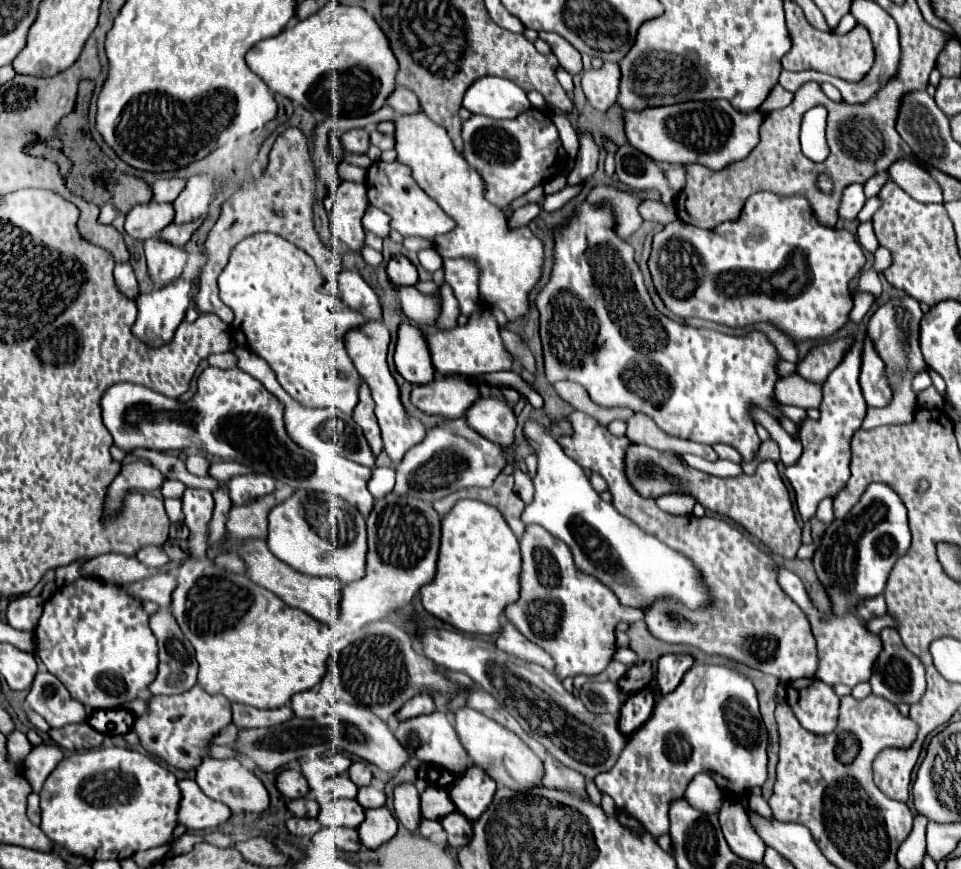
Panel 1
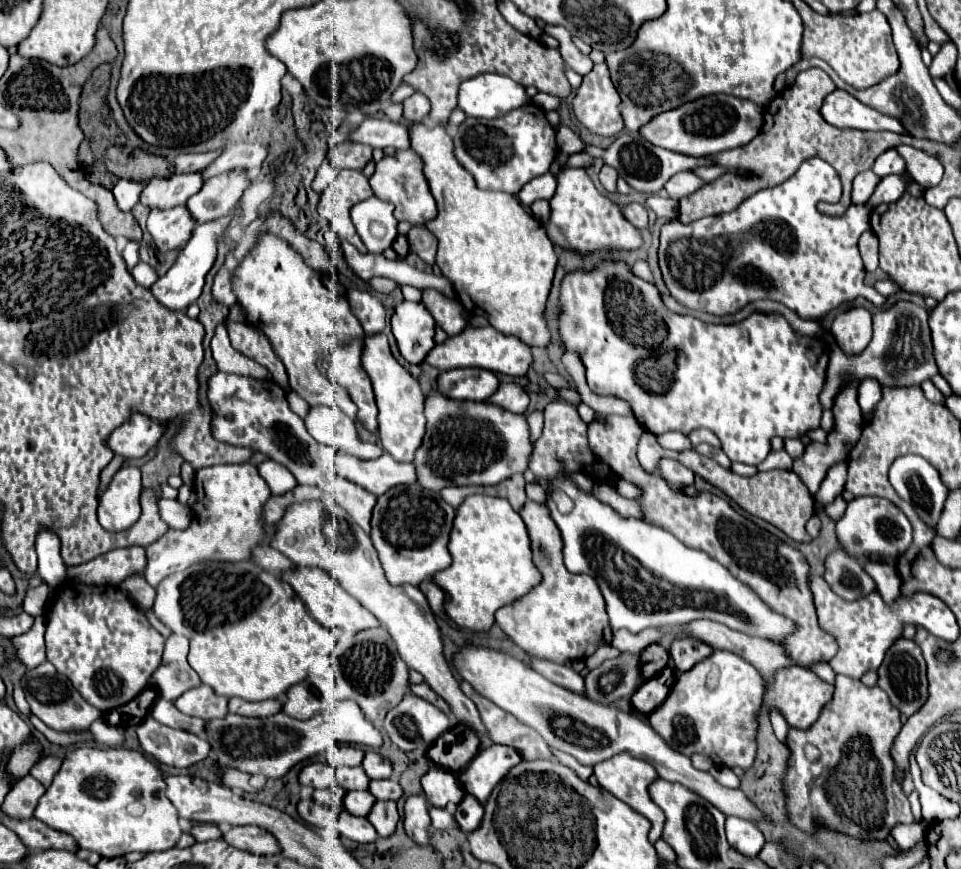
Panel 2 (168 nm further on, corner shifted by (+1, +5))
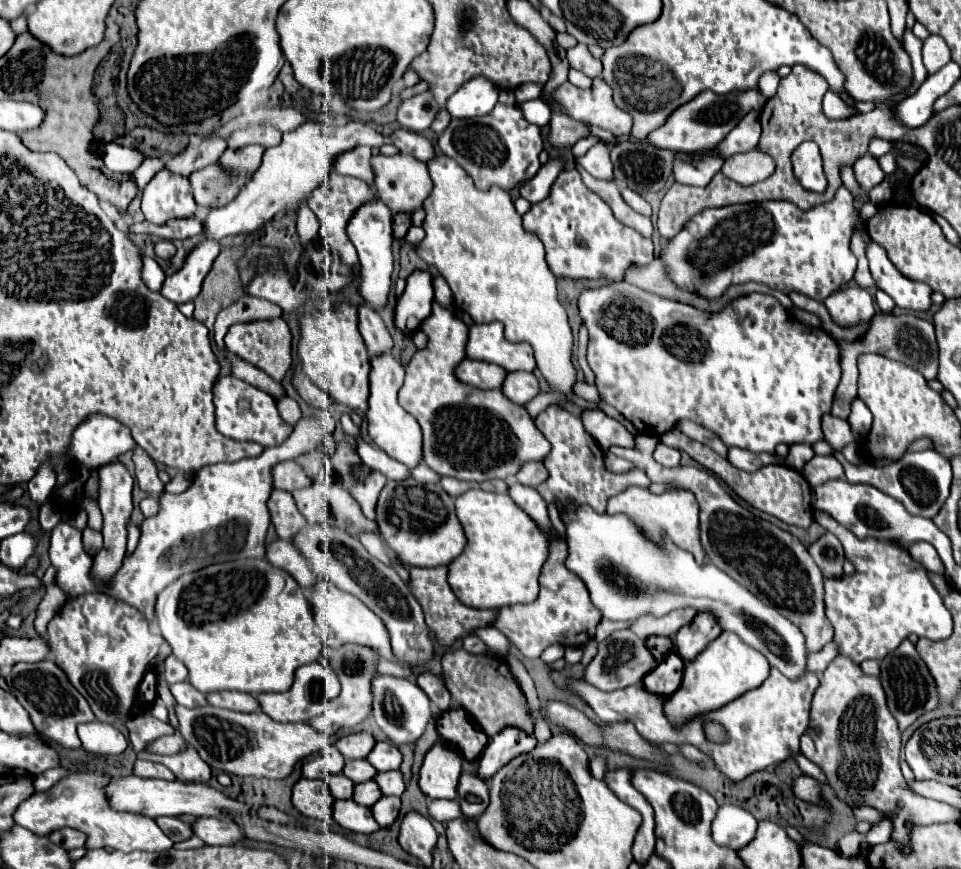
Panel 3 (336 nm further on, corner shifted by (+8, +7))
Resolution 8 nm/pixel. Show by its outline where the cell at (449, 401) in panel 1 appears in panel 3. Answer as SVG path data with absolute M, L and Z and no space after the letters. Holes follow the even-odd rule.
M465 358L455 368L455 376L457 376L457 380L463 380L465 384L469 384L473 388L493 390L493 388L501 388L501 384L503 384L503 380L505 380L507 374L497 364L477 362L477 360L467 360Z

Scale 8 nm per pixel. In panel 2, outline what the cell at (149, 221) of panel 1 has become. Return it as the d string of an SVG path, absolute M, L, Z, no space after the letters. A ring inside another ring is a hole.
M202 172L172 174L170 178L152 178L142 194L142 204L152 206L176 206L184 204L202 186Z

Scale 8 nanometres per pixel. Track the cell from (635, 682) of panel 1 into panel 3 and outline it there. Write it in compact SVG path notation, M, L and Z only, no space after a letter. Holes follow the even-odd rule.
M651 636L645 640L645 644L657 662L665 660L665 656L673 650L673 640L669 640L665 636Z

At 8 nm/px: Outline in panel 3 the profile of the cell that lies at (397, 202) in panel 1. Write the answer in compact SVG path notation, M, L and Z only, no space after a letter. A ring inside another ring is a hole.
M399 152L395 156L383 156L383 154L373 156L371 162L373 162L373 174L375 174L373 186L377 190L377 198L383 200L393 214L399 214L399 212L411 214L421 208L423 200L429 196L429 192L433 188L433 180L429 176L429 170L421 160Z

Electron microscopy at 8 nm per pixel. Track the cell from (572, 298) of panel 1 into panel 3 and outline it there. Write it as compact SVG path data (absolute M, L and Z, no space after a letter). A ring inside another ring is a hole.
M609 282L601 288L591 288L591 290L583 290L579 294L579 316L583 320L583 324L589 330L589 348L587 348L587 362L595 374L595 386L599 392L599 398L607 404L611 404L613 408L617 408L617 412L621 416L625 416L641 434L649 434L649 436L661 436L665 430L671 430L673 426L677 426L677 422L681 420L691 420L697 422L701 426L705 426L707 430L715 432L723 444L727 448L745 448L749 452L767 452L773 454L773 448L783 442L783 444L795 444L795 442L805 442L805 444L813 444L817 440L823 440L823 432L821 432L821 416L827 414L831 410L831 400L833 400L833 392L837 388L839 376L841 376L841 368L839 368L839 348L837 342L821 328L815 326L807 326L803 322L799 322L797 318L791 316L787 310L773 298L773 296L763 296L763 294L749 294L743 298L737 298L735 302L731 302L725 310L717 312L717 314L705 314L701 310L695 310L693 306L681 304L681 302L673 302L673 300L665 300L661 296L655 296L651 292L645 292L633 284L627 282Z

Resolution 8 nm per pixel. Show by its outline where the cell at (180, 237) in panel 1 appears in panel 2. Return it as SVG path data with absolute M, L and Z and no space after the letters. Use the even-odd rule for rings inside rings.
M230 170L212 176L204 182L202 190L188 200L188 208L198 224L222 218L232 212L248 186L250 176L246 170Z

